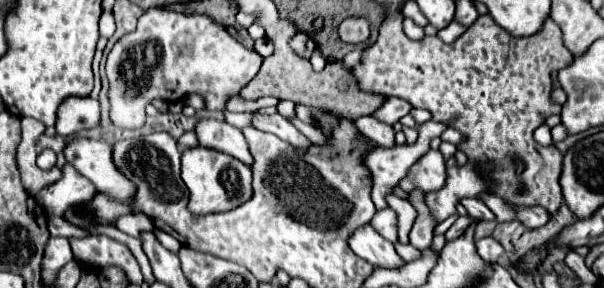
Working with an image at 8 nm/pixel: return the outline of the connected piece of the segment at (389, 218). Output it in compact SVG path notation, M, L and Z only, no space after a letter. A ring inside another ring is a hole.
M393 210L387 212L377 212L371 226L389 242L397 242L397 216Z

